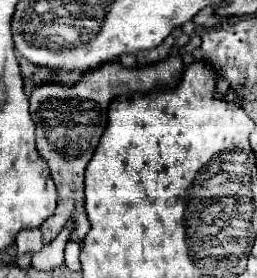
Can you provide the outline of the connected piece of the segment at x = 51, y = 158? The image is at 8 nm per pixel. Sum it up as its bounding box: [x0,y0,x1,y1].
[30,55,184,243]

